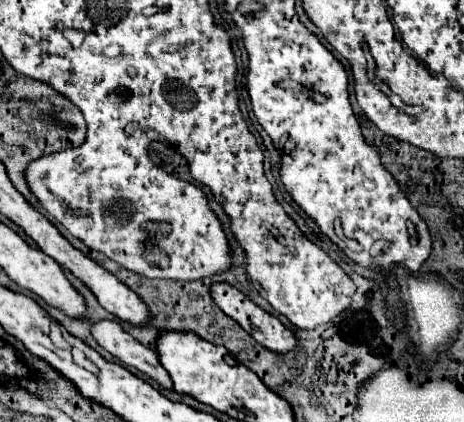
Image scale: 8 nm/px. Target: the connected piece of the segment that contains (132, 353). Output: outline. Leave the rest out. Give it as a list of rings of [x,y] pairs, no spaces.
[[[99,321],[91,327],[91,335],[113,357],[121,359],[129,367],[135,367],[143,375],[155,379],[163,389],[173,391],[173,381],[169,379],[169,373],[161,365],[159,355],[153,349],[149,349],[149,347],[141,345],[139,341],[135,341],[129,333],[125,333],[121,329],[119,323]]]

